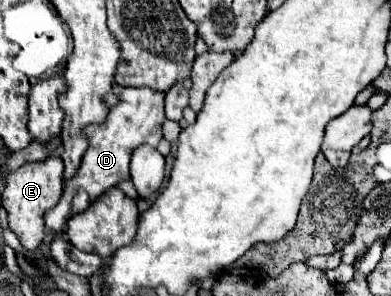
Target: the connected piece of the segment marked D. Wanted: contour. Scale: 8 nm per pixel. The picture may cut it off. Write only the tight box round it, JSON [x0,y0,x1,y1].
[44,84,166,234]

